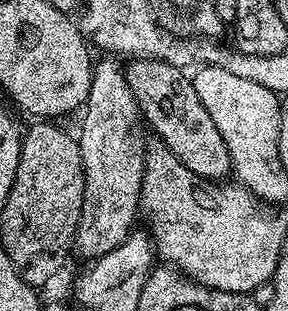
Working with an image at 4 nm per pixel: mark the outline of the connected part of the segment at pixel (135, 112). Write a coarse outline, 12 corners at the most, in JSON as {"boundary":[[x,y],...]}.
{"boundary":[[113,55],[96,62],[77,146],[75,253],[115,251],[141,208],[147,141]]}

